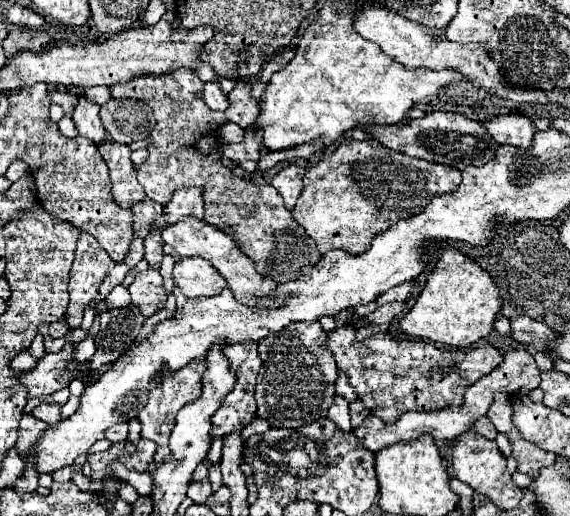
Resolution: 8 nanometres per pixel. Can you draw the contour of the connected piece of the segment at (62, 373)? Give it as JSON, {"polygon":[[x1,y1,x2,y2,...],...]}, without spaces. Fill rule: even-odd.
{"polygon":[[66,344,64,350,60,350,58,354,42,356,34,370,20,372,18,378,20,378,20,384,28,392,28,400,54,394,56,390,68,386,72,378,82,378,86,374,86,366,84,364,76,364,74,374,70,374,68,368,66,368,66,364,70,360,74,360,72,358,72,346]]}

